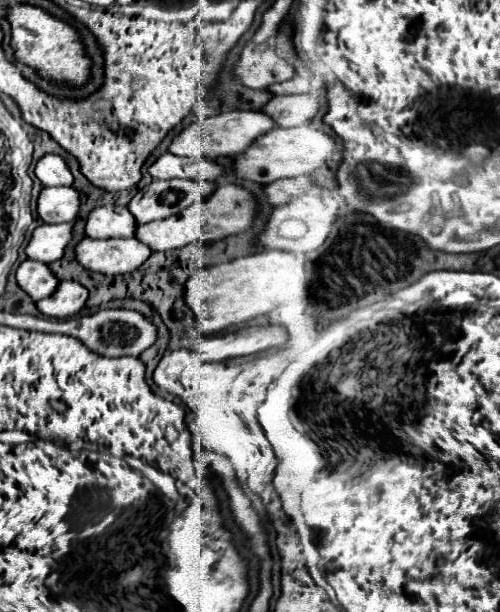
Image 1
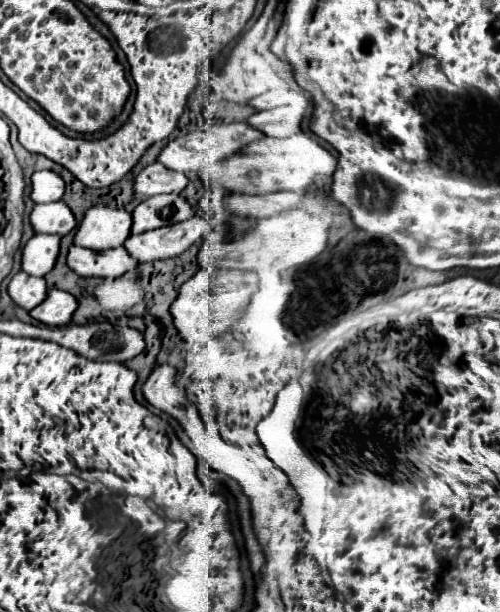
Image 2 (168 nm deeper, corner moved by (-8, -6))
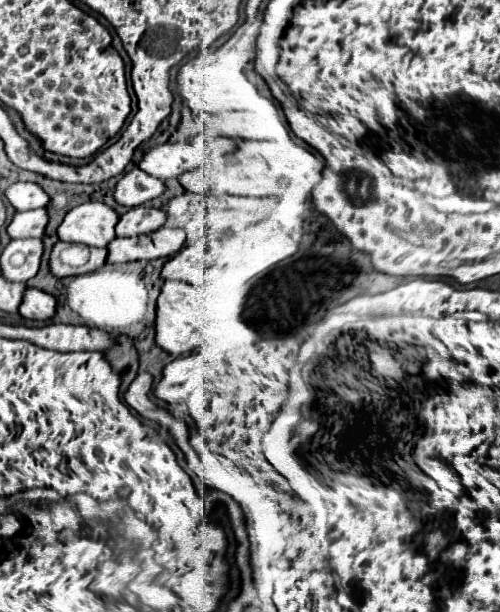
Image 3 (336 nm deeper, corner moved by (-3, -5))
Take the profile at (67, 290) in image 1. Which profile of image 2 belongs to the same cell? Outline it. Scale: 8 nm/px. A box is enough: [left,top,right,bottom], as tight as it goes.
[29,290,77,326]

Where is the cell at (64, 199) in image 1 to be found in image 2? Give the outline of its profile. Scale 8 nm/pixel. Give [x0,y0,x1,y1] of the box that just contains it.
[29,200,77,236]

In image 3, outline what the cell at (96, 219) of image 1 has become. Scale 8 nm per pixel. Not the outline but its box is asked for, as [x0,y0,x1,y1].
[58,201,120,247]

